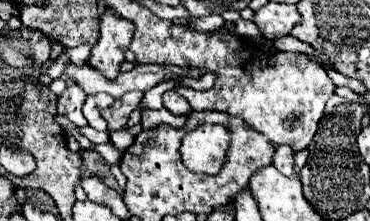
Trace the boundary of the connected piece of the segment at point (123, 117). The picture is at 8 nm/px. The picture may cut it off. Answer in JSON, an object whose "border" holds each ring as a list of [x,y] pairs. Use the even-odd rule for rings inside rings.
{"border":[[[127,92],[125,96],[117,98],[113,102],[113,106],[109,106],[109,108],[103,110],[103,118],[109,124],[109,132],[121,130],[129,122],[131,112],[139,106],[141,98],[143,98],[143,94],[139,94],[139,92]]]}

